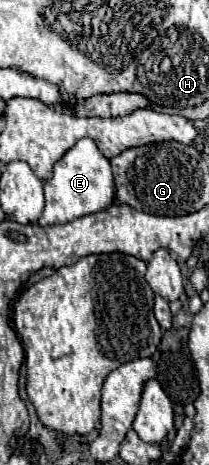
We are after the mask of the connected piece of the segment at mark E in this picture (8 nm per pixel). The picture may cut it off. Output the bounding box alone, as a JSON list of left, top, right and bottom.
[38,138,116,226]

